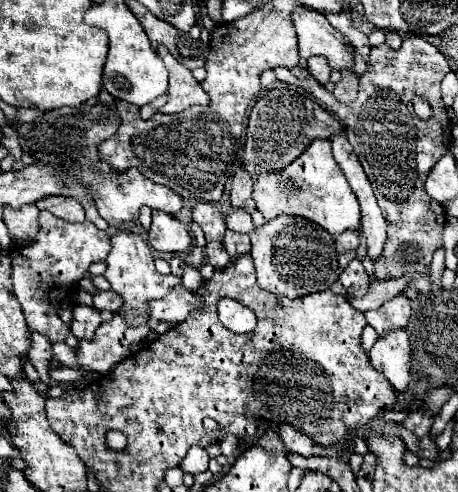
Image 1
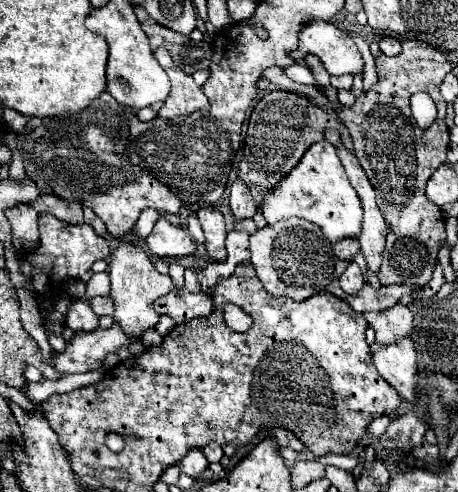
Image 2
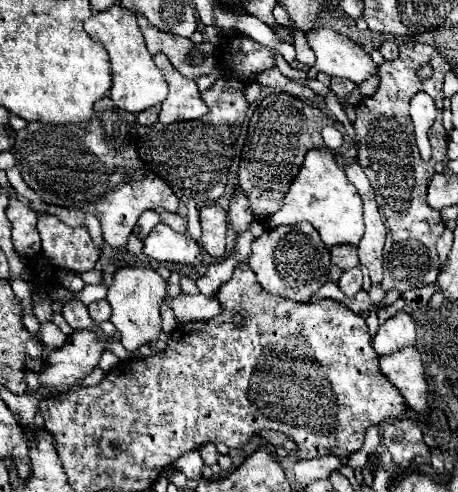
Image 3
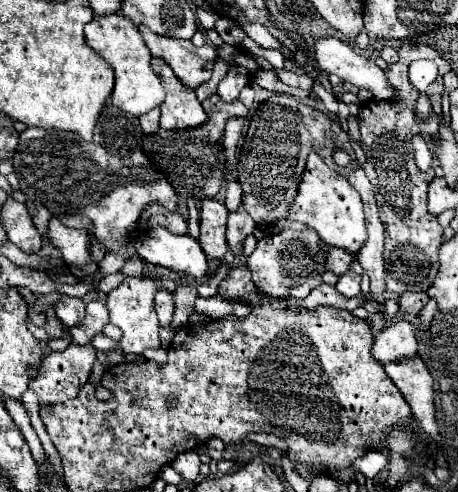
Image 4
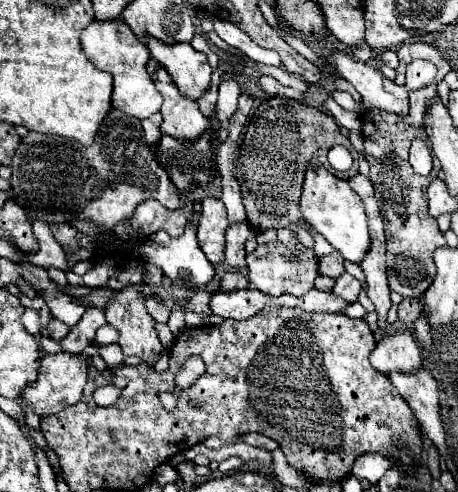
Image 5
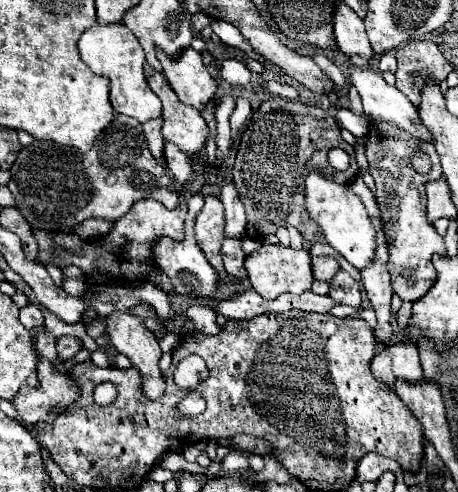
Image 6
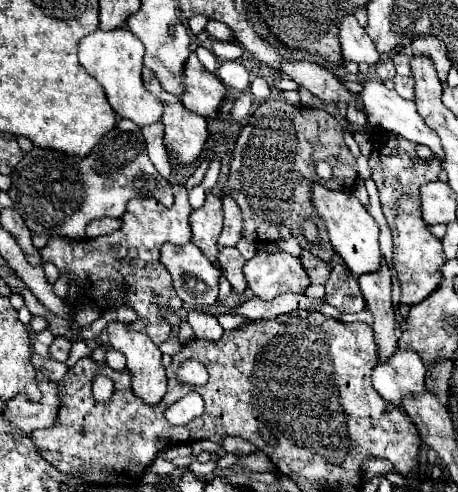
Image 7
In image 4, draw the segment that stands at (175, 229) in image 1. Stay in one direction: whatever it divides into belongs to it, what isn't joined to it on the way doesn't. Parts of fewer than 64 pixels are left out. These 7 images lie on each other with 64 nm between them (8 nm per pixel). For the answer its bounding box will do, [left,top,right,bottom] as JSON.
[134,226,208,278]

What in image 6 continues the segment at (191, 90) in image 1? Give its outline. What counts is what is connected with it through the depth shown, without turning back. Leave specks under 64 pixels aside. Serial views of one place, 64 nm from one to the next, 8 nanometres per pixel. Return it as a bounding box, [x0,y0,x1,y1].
[144,64,208,156]

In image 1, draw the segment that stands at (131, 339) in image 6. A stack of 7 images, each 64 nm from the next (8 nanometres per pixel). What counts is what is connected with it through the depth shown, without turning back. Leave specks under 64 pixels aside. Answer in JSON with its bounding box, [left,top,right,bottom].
[104,230,182,326]

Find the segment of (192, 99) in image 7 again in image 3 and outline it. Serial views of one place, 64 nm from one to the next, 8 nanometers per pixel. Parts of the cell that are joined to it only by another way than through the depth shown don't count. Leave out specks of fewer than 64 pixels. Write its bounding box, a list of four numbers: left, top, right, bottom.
[138,16,216,78]

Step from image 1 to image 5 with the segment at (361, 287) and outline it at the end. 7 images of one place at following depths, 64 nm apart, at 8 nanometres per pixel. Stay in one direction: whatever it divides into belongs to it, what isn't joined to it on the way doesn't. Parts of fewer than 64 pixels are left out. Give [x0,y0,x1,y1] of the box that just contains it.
[332,272,360,302]

